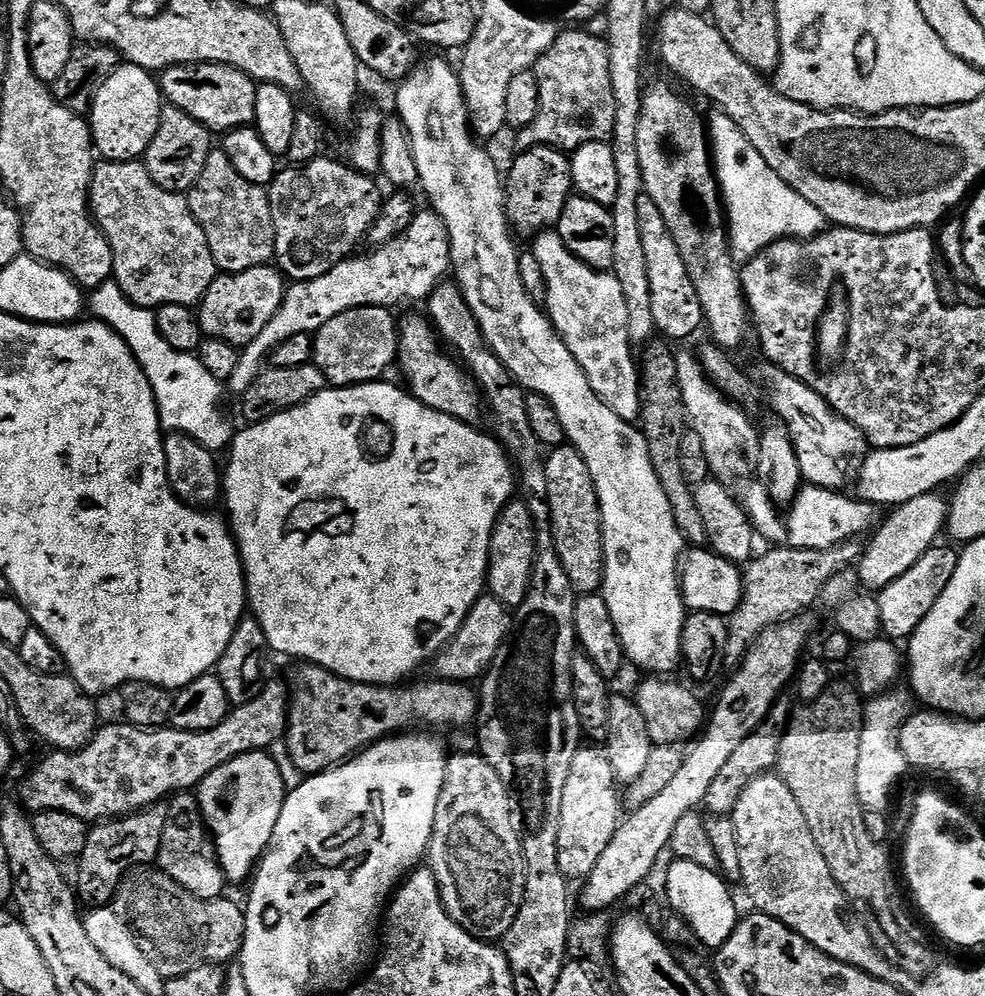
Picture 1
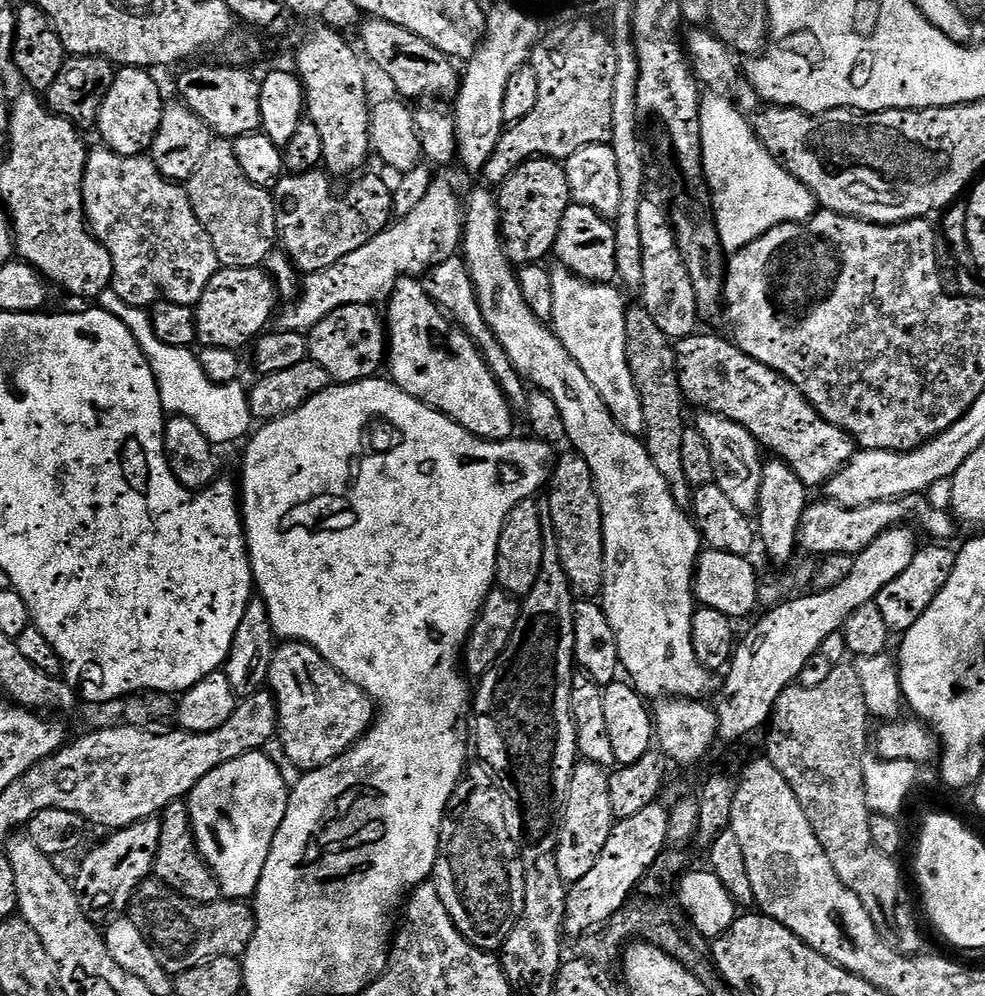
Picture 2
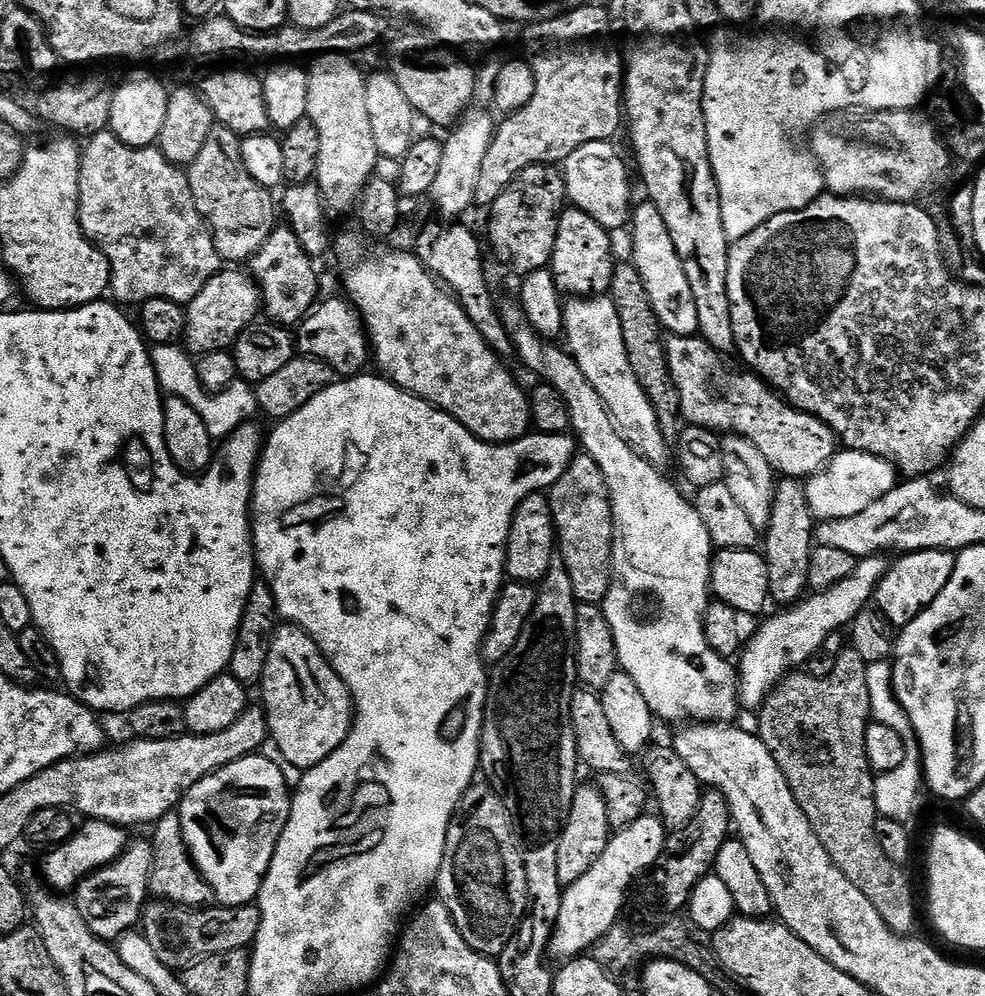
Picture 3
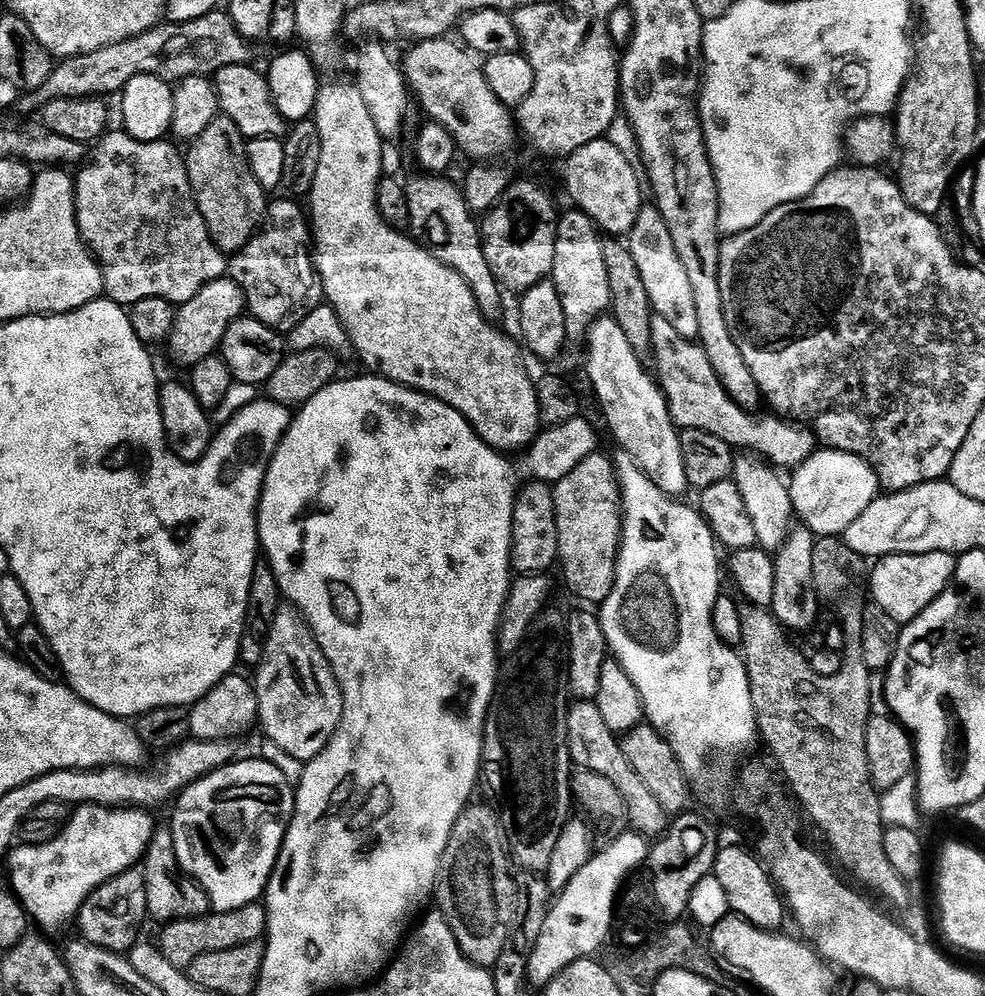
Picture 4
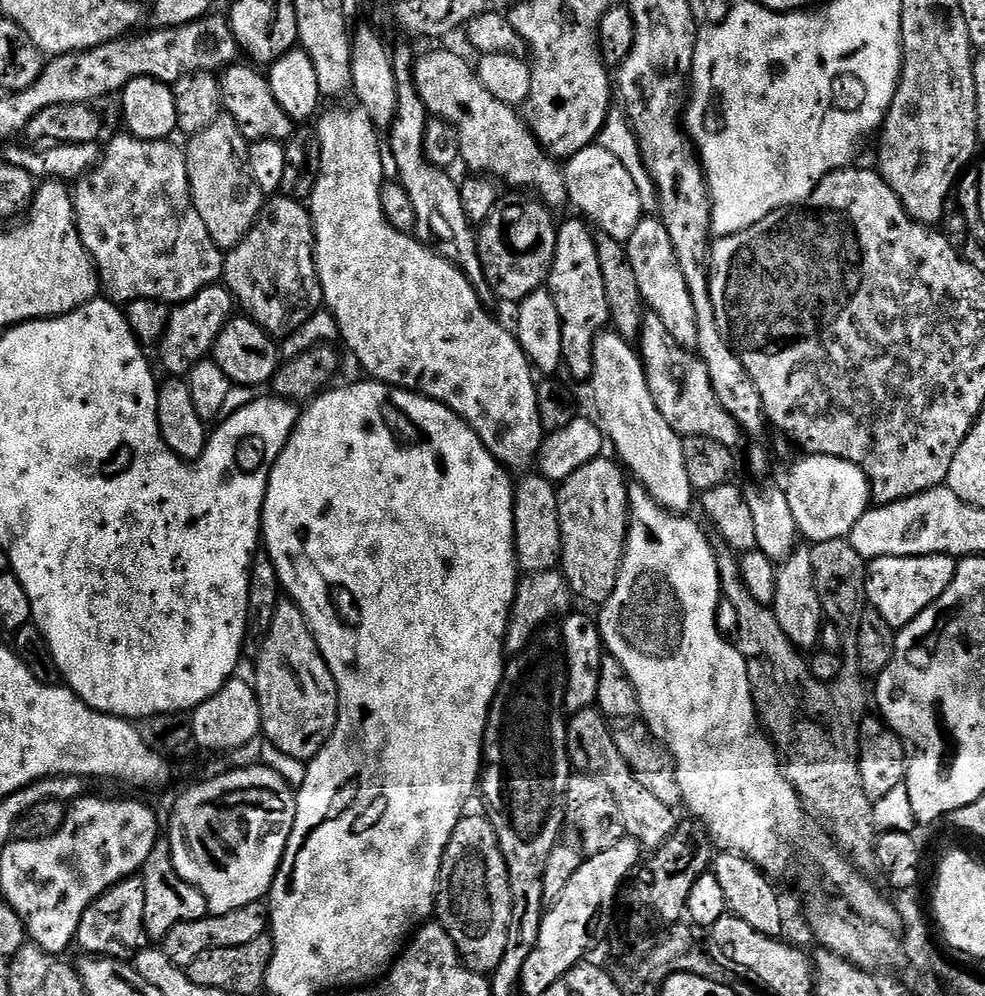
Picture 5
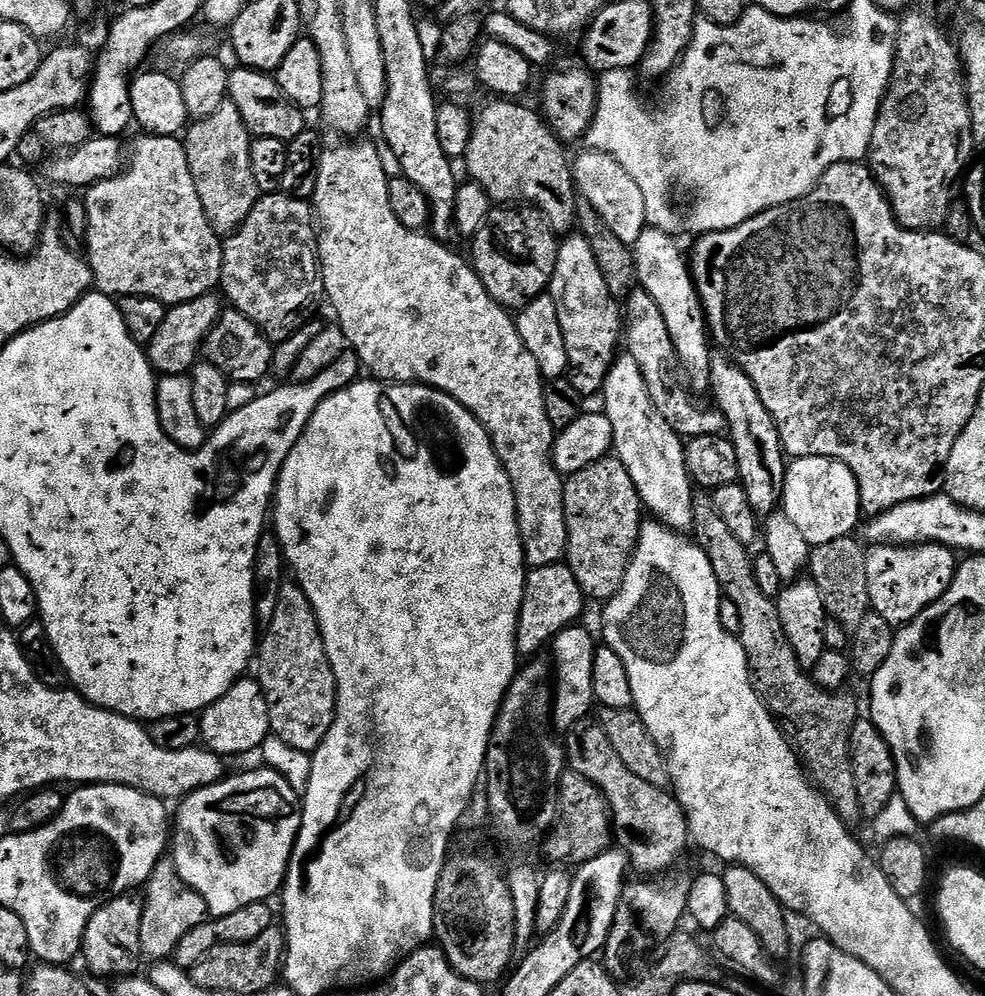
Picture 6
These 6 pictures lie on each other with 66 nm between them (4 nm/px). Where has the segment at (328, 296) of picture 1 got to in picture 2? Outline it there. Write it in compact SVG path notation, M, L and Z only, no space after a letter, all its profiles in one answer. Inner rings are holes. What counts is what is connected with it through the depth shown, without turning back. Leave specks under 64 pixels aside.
M437 179L430 186L430 190L410 214L399 217L387 230L378 233L366 246L345 251L336 259L334 266L321 272L309 272L303 277L298 288L298 295L287 305L284 313L281 311L279 331L303 332L307 334L310 329L322 322L326 314L338 310L342 306L351 304L372 304L379 292L387 293L396 281L405 278L420 278L437 264L448 260L455 255L462 244L462 200L456 197L456 192L446 181Z

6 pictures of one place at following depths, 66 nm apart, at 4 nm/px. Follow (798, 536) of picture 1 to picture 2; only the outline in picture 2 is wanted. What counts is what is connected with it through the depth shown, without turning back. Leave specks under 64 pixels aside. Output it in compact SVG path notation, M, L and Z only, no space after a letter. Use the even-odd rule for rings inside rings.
M923 495L902 496L895 500L883 500L857 508L844 508L841 504L823 502L824 504L809 503L800 523L799 547L808 552L813 552L816 558L823 558L828 555L840 553L855 554L870 546L878 534L897 526L904 526L909 523L908 519L913 516L920 523L919 531L933 536L933 541L948 542L948 539L956 532L957 521L947 511L935 508L930 501L924 500Z

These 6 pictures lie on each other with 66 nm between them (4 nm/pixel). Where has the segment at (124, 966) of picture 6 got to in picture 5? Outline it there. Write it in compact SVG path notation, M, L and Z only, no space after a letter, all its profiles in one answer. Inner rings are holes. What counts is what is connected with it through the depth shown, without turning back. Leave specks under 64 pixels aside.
M139 875L119 880L113 888L106 890L82 914L82 922L76 931L75 943L81 944L85 953L93 956L109 956L111 960L131 961L146 940L144 919L146 918L146 890Z

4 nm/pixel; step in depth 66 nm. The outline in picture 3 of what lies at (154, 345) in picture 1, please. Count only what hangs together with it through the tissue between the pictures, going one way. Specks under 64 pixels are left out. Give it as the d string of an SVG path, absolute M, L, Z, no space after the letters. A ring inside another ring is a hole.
M156 346L151 349L152 363L156 365L156 377L160 380L161 389L168 396L179 396L187 402L206 424L213 438L227 438L238 430L240 424L257 415L256 393L253 385L235 382L224 392L212 395L205 391L198 380L193 357L180 346Z

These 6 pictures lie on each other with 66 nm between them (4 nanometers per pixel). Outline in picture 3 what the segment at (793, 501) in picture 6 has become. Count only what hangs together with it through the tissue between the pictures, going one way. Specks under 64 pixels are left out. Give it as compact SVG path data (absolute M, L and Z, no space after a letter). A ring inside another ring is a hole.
M840 450L824 469L807 477L804 493L813 517L817 521L837 520L838 518L850 518L854 514L862 514L866 506L874 506L878 498L890 494L890 490L894 490L897 483L897 469L887 460L865 452Z

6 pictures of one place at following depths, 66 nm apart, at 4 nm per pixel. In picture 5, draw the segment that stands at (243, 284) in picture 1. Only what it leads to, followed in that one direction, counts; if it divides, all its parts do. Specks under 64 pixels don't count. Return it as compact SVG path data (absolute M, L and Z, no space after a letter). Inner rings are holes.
M223 286L204 288L194 294L194 298L175 305L168 313L168 325L158 345L160 364L168 371L167 375L172 378L187 377L196 363L209 359L218 334L222 334L233 315L232 294Z

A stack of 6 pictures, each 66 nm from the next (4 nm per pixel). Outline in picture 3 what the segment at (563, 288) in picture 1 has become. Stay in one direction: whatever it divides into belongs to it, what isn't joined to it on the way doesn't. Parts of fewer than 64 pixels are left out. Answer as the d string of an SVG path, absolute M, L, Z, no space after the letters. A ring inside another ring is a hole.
M607 295L572 298L563 305L563 309L564 331L562 336L563 339L568 339L567 351L582 370L582 374L586 374L590 386L594 386L594 390L600 395L600 401L608 412L608 417L618 438L622 438L622 442L629 444L642 459L657 466L664 466L668 460L668 448L664 445L666 437L660 429L652 403L646 398L646 390L642 390L638 378L634 378L634 370L630 370L630 358L626 358L626 346L622 342L622 322L618 322L618 310L614 302Z

